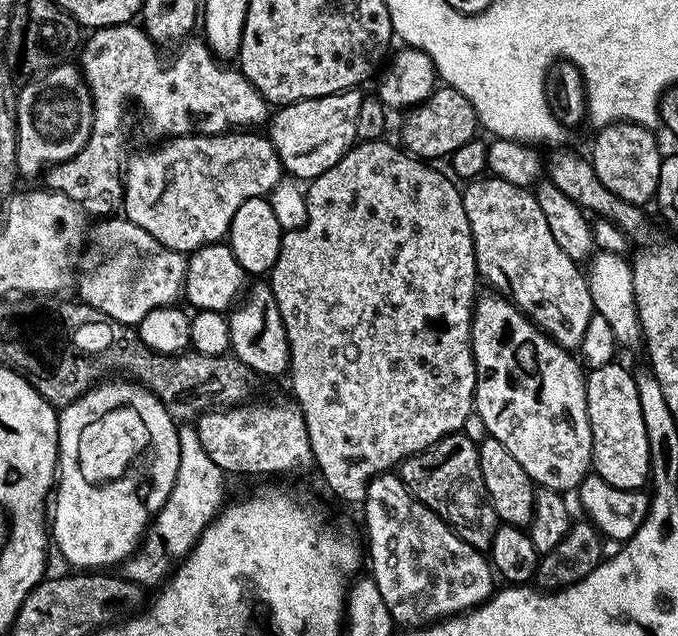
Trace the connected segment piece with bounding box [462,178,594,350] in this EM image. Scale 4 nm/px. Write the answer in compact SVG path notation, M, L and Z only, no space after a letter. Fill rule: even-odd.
M484 179L472 180L462 192L476 251L477 273L483 283L485 280L493 284L496 287L493 289L499 295L508 297L532 323L548 333L555 344L561 344L569 350L579 349L582 334L586 334L586 326L594 315L587 275L581 265L570 258L570 254L562 254L558 242L554 242L554 234L550 234L550 226L546 226L542 206L538 206L535 195L529 189L519 188L505 180Z

